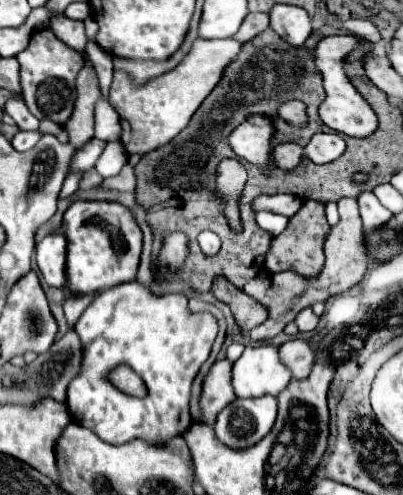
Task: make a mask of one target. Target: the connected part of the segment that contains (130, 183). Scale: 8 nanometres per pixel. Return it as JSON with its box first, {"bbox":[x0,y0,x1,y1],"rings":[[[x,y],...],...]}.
{"bbox":[100,164,136,192],"rings":[[[126,164],[122,168],[122,172],[114,178],[106,178],[100,188],[108,188],[108,190],[118,190],[118,192],[134,192],[136,188],[136,176],[134,176],[134,168],[130,164]]]}

